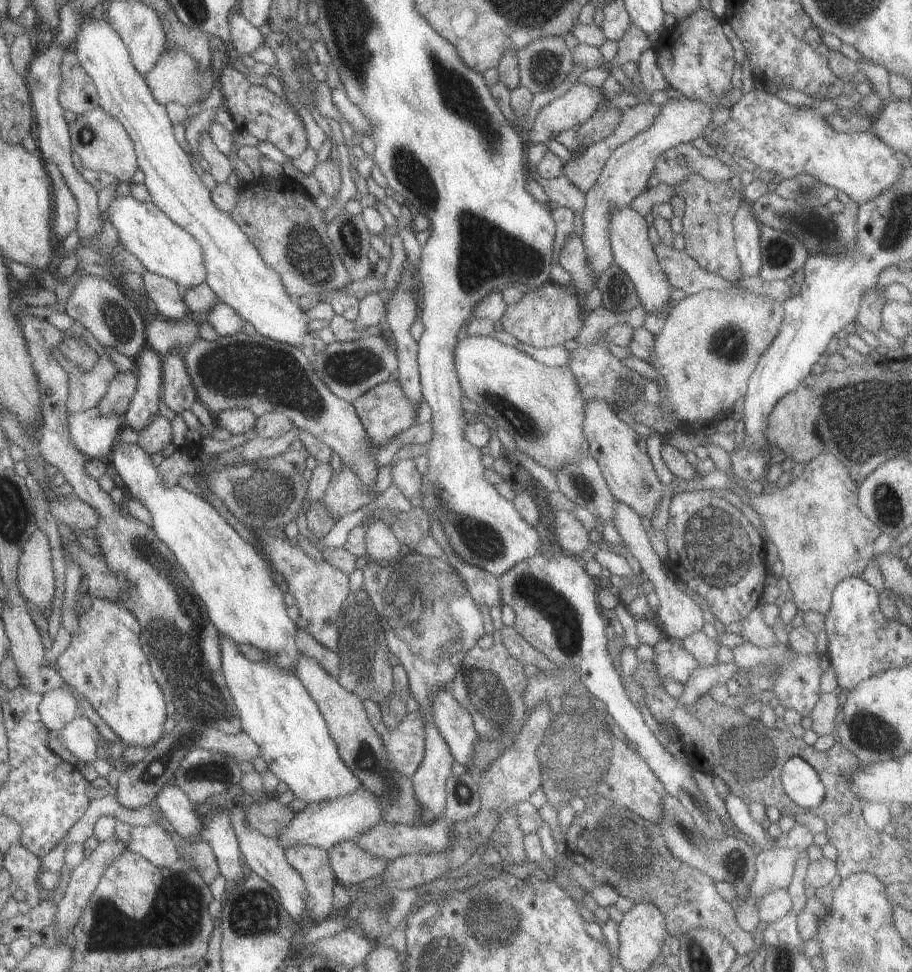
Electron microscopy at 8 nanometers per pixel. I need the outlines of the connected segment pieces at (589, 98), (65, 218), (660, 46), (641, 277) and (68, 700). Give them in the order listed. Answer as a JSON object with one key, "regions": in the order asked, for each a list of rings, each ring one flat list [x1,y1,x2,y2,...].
{"regions":[[[573,82,573,86,555,100,549,100,537,114,531,130,525,134,533,144,555,138,561,130,577,128,593,116,603,104,603,92,595,86]],[[43,162,43,166,45,166,45,172,49,174,51,188,53,188,53,222,51,222,51,234,57,236,57,240,61,242,77,226,77,204,75,204,69,188,65,186,61,172,51,162]],[[699,8,685,20,669,24,667,30,659,34,659,40,653,44,653,52,657,56,655,64,661,70,665,84,681,92,685,98,707,104,731,88,735,52,731,50,731,44,725,38,721,26,723,24,719,24,719,18,711,14,711,10]],[[615,208,609,214,609,244,611,244,611,256,613,256,613,264,617,264,633,282,637,298,641,300,641,306,645,308,645,312,653,312,659,310,661,306,667,304,669,300,669,292,671,292,671,284,667,280,667,276,663,274,663,270,659,268,657,256,653,252,653,246,647,240,647,224,643,220,643,216,639,216,633,208]],[[65,688,45,692,37,706,37,712,39,712,39,720,49,732,59,732,77,716,77,700]]]}

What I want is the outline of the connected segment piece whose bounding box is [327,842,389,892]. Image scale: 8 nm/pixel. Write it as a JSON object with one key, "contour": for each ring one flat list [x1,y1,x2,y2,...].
{"contour":[[339,842,327,852,329,852,329,862,337,884,343,884,351,892,357,888,361,880,383,874,385,868,389,866,387,860,375,858,359,850,355,842]]}

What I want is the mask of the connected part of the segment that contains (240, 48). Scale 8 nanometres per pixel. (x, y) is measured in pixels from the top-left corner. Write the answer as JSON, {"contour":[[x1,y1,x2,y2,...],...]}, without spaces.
{"contour":[[233,10,229,16,229,32,231,32,231,48,239,52,239,58,243,54,253,54,257,48,263,46,263,36,259,28,255,28,241,12]]}

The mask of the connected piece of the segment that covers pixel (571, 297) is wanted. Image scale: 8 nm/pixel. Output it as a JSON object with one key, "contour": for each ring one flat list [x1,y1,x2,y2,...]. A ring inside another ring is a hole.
{"contour":[[545,282,543,286,535,290,523,290,523,296,519,302,509,304,499,318,503,332,511,334,523,344,529,344,533,348,551,348,551,346,563,346,567,340,575,338,583,326,583,294,575,290,573,284,561,286,553,282]]}

